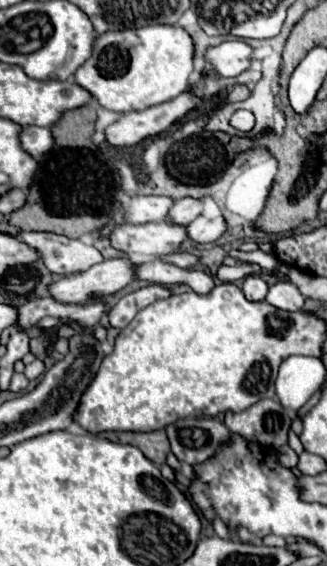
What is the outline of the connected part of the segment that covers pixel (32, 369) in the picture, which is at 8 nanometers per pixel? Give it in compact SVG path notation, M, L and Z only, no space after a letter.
M36 358L34 362L30 362L28 366L26 366L26 370L24 370L24 374L26 374L26 378L28 380L36 380L38 376L42 376L44 374L44 362L40 360L40 358Z

